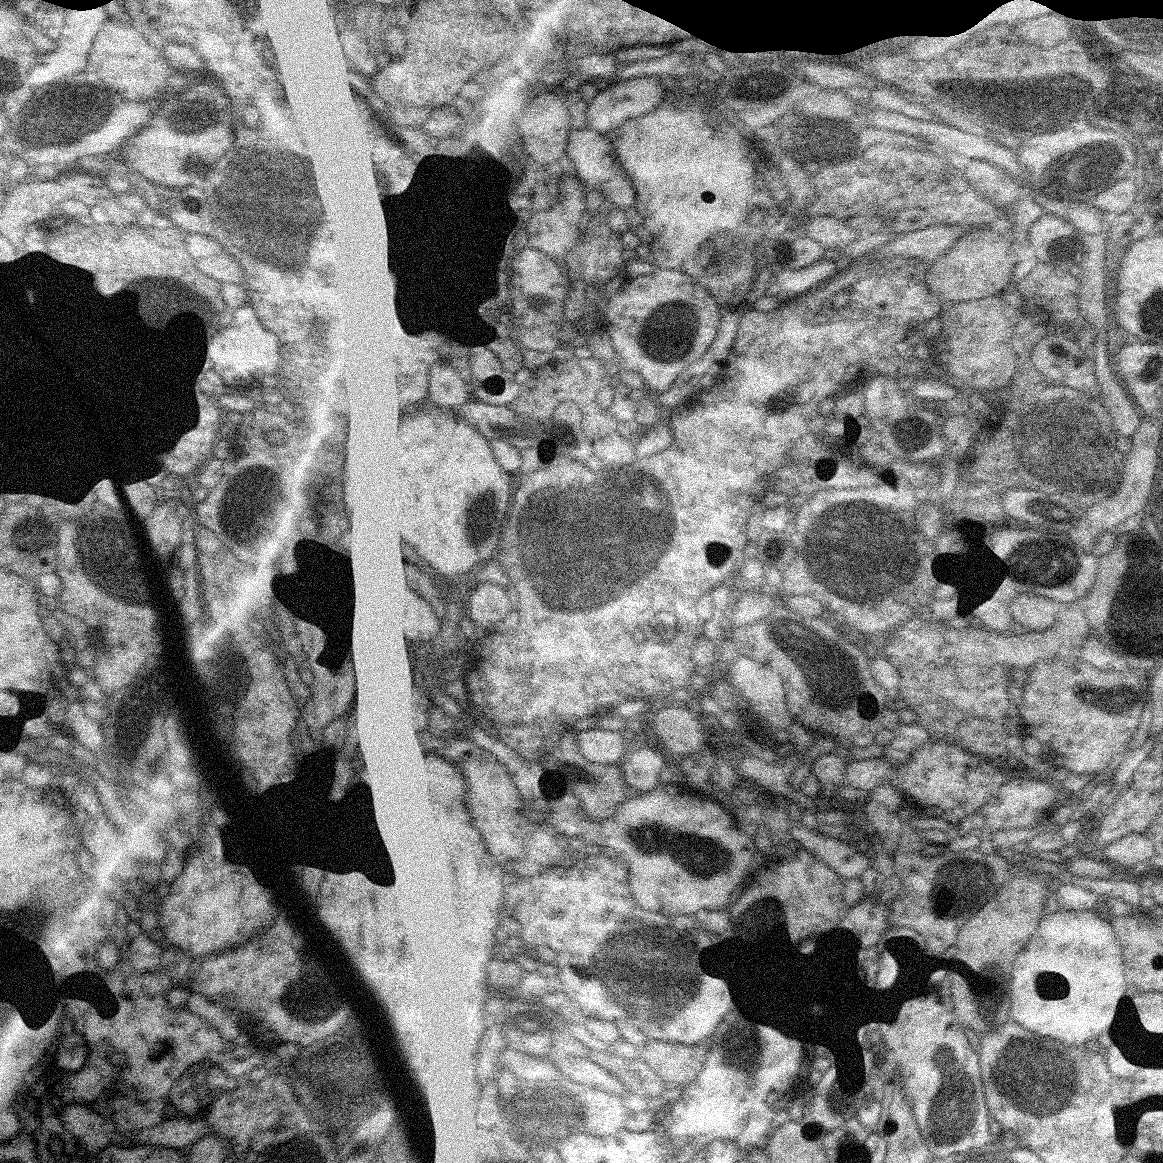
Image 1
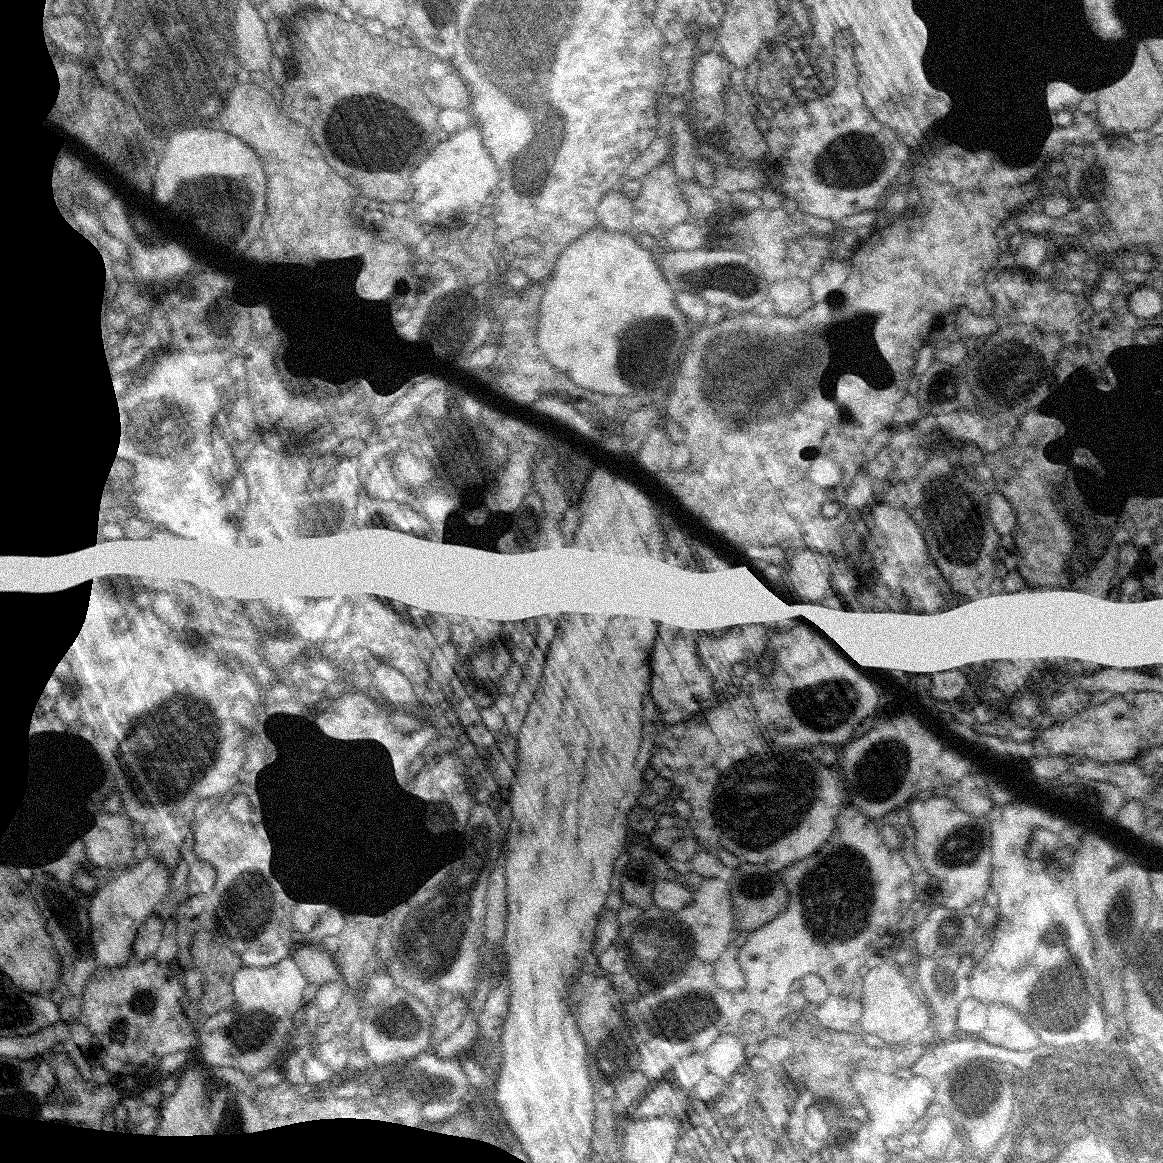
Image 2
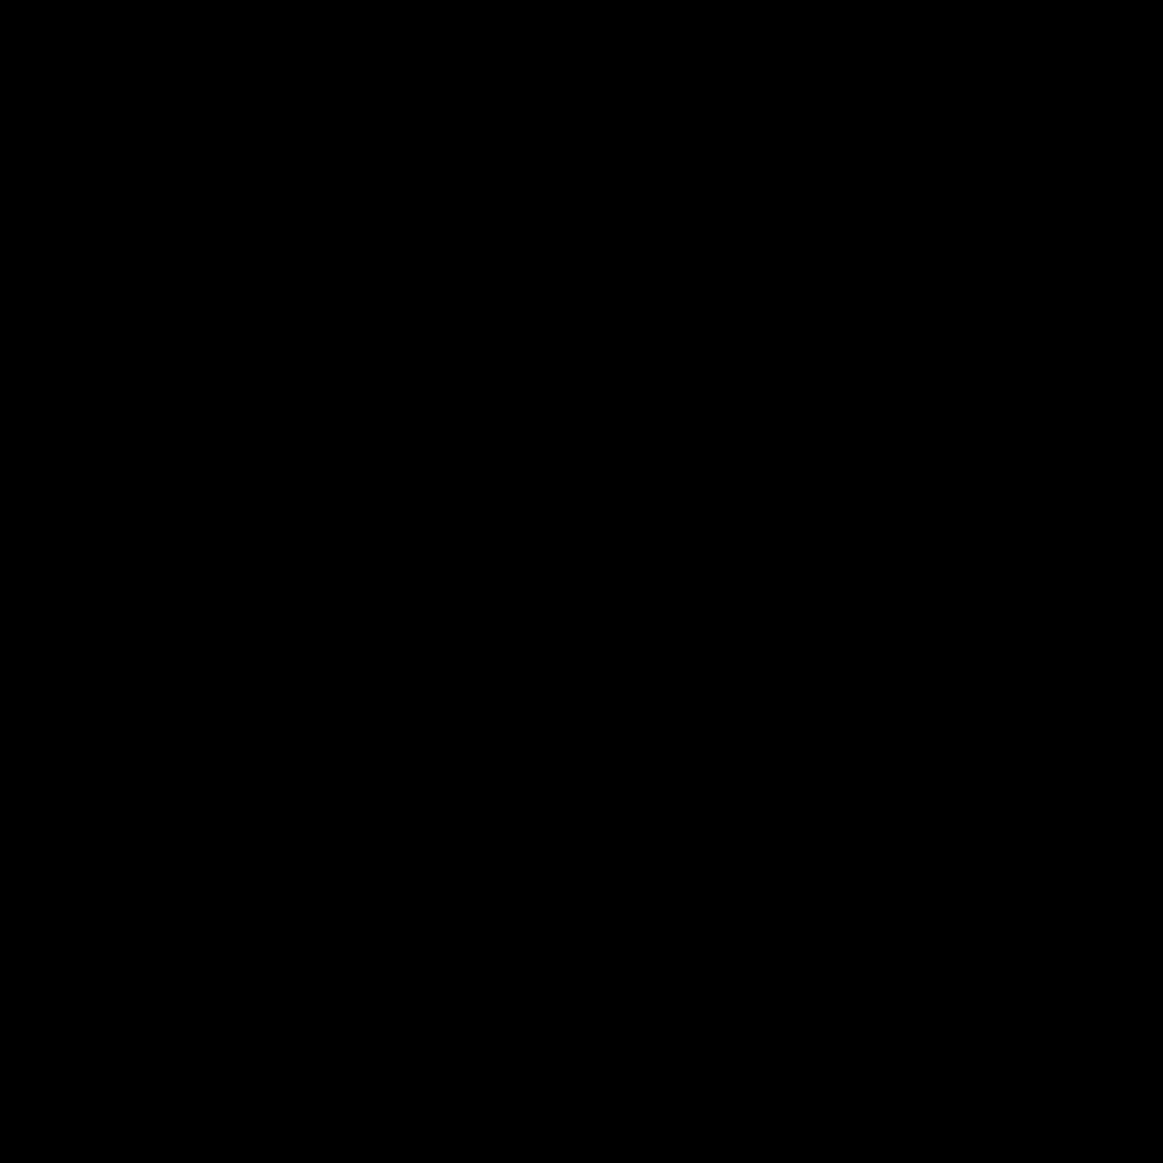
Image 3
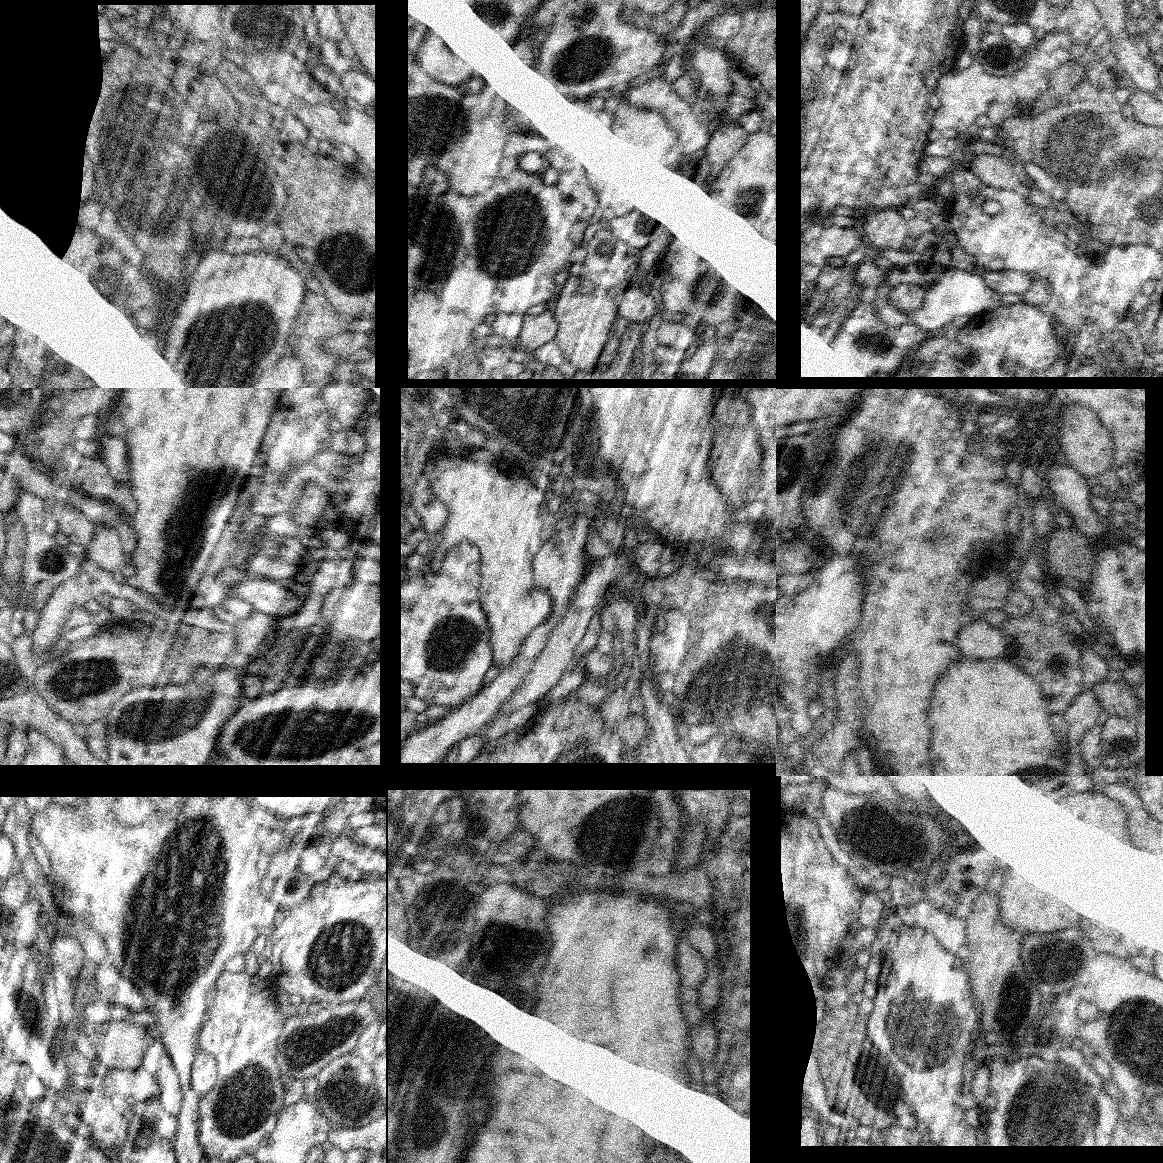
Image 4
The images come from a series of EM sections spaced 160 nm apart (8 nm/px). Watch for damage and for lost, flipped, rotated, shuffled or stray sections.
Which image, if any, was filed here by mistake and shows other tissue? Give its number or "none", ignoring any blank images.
none

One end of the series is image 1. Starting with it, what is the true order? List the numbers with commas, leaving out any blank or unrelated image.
1, 2, 4

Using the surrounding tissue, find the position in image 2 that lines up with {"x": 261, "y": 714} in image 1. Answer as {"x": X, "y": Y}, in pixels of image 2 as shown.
{"x": 493, "y": 495}

